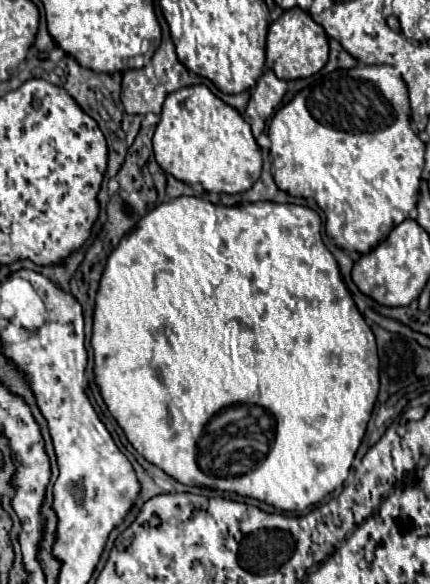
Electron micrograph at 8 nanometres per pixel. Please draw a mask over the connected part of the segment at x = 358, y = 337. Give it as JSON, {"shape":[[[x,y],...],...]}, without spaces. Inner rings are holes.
{"shape":[[[177,197],[177,199],[171,199],[171,201],[155,207],[153,211],[149,211],[137,223],[137,227],[121,239],[121,243],[109,255],[109,261],[107,261],[107,267],[103,271],[103,277],[101,277],[101,283],[99,283],[99,289],[97,289],[97,297],[95,297],[95,321],[93,321],[91,345],[93,345],[93,351],[95,351],[95,381],[97,381],[99,389],[101,389],[103,401],[105,401],[107,409],[111,411],[111,415],[115,417],[115,421],[119,423],[119,427],[125,431],[129,443],[149,463],[157,465],[159,469],[163,469],[167,475],[171,475],[179,483],[199,485],[199,487],[209,487],[209,489],[221,489],[221,491],[235,491],[239,495],[247,495],[247,497],[255,497],[259,501],[267,501],[269,505],[273,505],[277,509],[283,509],[283,511],[303,511],[305,507],[319,503],[327,493],[335,491],[337,485],[339,487],[343,485],[343,481],[349,477],[355,453],[357,453],[359,443],[361,443],[361,439],[365,435],[365,427],[367,427],[367,421],[371,417],[371,411],[373,411],[373,405],[375,405],[380,387],[379,357],[375,335],[369,329],[369,325],[365,323],[365,319],[359,313],[357,305],[353,303],[351,293],[347,291],[347,287],[345,287],[343,279],[341,279],[339,265],[337,265],[335,257],[323,245],[323,239],[321,239],[321,219],[319,219],[319,215],[313,209],[303,207],[303,205],[293,205],[293,203],[257,201],[257,203],[228,207],[225,205],[213,205],[211,201],[201,199],[201,197]]]}

